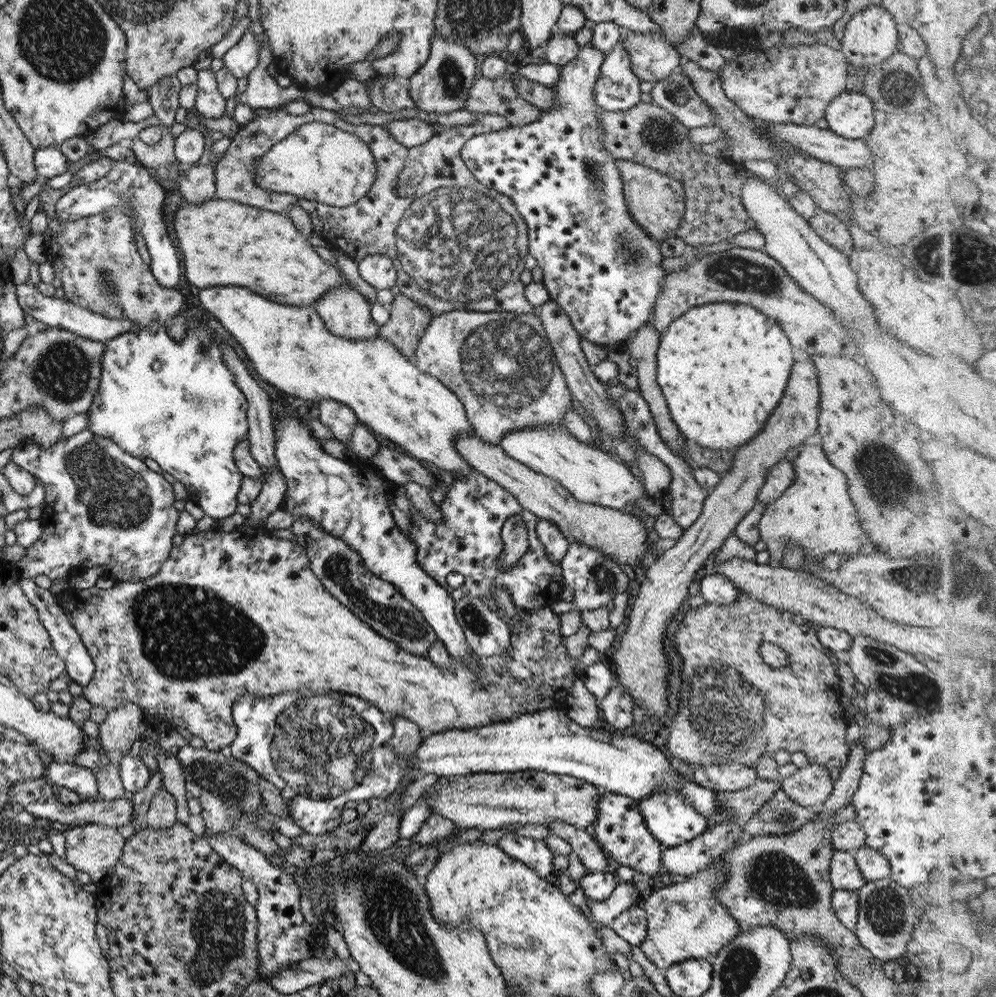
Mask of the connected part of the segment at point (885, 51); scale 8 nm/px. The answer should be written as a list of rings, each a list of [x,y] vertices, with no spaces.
[[[869,3],[865,9],[853,13],[843,28],[843,36],[840,40],[840,51],[845,61],[854,68],[880,66],[897,50],[897,31],[891,15],[882,7]]]

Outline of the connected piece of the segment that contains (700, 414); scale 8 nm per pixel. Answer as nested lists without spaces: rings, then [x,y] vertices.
[[[714,302],[702,304],[695,308],[689,308],[685,314],[681,314],[677,320],[669,323],[669,330],[661,334],[659,345],[656,350],[656,381],[663,392],[667,408],[672,421],[676,424],[680,434],[688,440],[696,442],[699,446],[710,448],[711,450],[729,450],[735,452],[741,445],[747,444],[764,427],[767,416],[773,412],[777,402],[783,396],[785,382],[789,378],[793,361],[793,352],[791,346],[781,330],[781,327],[768,316],[759,312],[746,304],[733,302]]]

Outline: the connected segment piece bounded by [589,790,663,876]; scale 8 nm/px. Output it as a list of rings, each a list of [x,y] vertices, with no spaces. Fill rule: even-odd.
[[[601,790],[601,796],[596,800],[597,820],[592,824],[590,833],[619,866],[628,866],[636,872],[653,876],[662,870],[661,855],[663,846],[657,842],[645,828],[645,821],[638,809],[638,801],[632,798]]]

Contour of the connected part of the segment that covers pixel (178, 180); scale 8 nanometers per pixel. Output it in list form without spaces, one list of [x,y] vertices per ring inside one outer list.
[[[203,161],[187,168],[183,167],[182,173],[173,176],[173,180],[183,200],[189,204],[201,204],[214,198],[216,185],[214,168],[205,165]]]

